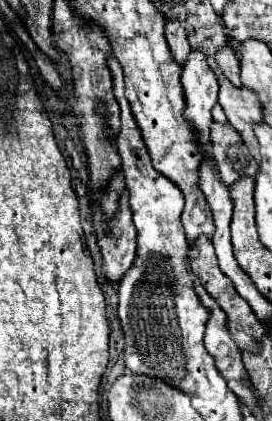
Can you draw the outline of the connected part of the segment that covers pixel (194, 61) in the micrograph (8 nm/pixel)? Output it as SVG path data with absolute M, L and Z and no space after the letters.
M189 52L189 60L183 64L181 72L181 84L185 88L187 96L187 108L185 118L195 126L195 132L199 134L199 142L205 150L211 150L209 140L209 126L213 122L211 108L217 102L217 76L207 66L205 56L201 52Z

